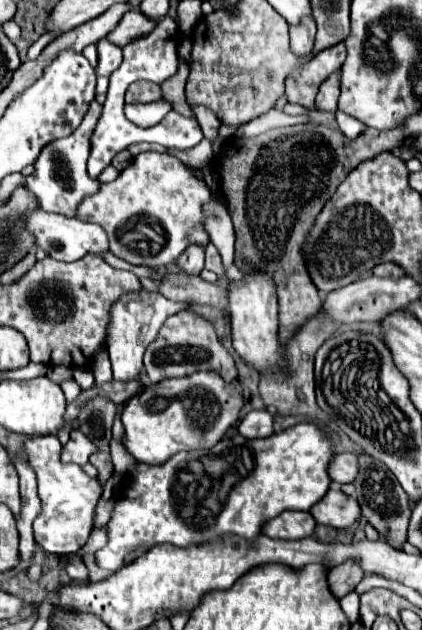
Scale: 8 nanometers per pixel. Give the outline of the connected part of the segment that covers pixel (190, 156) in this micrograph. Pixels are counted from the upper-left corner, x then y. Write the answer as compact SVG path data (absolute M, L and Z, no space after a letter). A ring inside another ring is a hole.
M207 138L201 140L201 144L197 144L195 148L191 150L185 150L185 152L179 152L179 150L169 150L169 154L177 156L185 166L193 166L193 168L203 168L211 162L213 158L213 148L211 148L211 142Z

